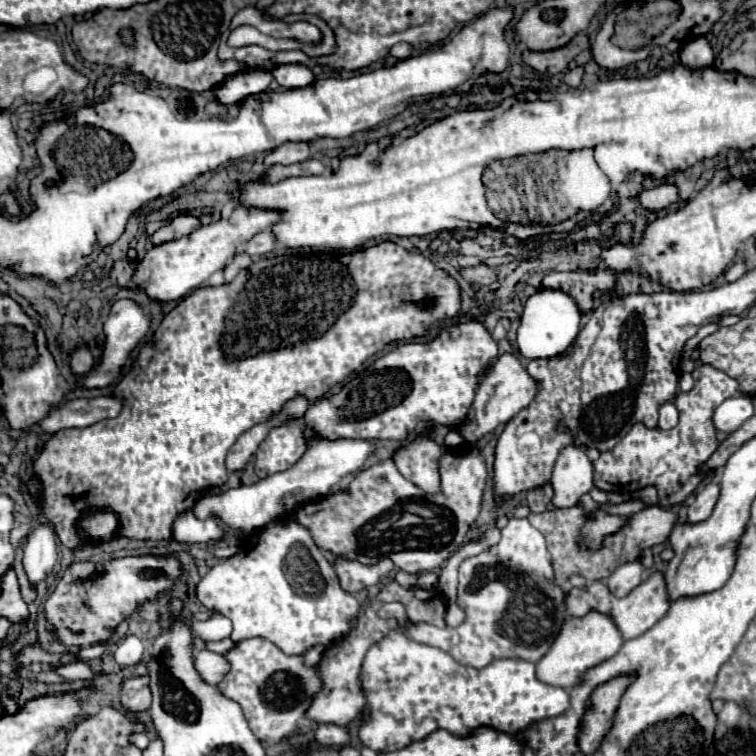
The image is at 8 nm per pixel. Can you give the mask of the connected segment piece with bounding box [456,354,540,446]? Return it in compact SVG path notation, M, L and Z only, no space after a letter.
M502 354L492 362L492 366L488 366L488 372L484 372L484 380L480 380L478 384L476 398L468 412L468 420L456 430L464 436L468 444L476 446L482 436L494 432L500 424L506 424L516 412L526 408L534 400L538 390L540 386L536 384L536 380L532 380L532 376L528 376L526 366L514 354Z

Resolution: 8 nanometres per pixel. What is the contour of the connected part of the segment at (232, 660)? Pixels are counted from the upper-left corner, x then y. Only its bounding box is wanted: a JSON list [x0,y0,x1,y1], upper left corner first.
[218,637,322,744]

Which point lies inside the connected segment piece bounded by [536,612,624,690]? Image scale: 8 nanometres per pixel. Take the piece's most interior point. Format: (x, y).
(582, 644)

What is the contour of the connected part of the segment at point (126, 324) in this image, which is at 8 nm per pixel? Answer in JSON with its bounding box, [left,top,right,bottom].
[84,300,150,388]

